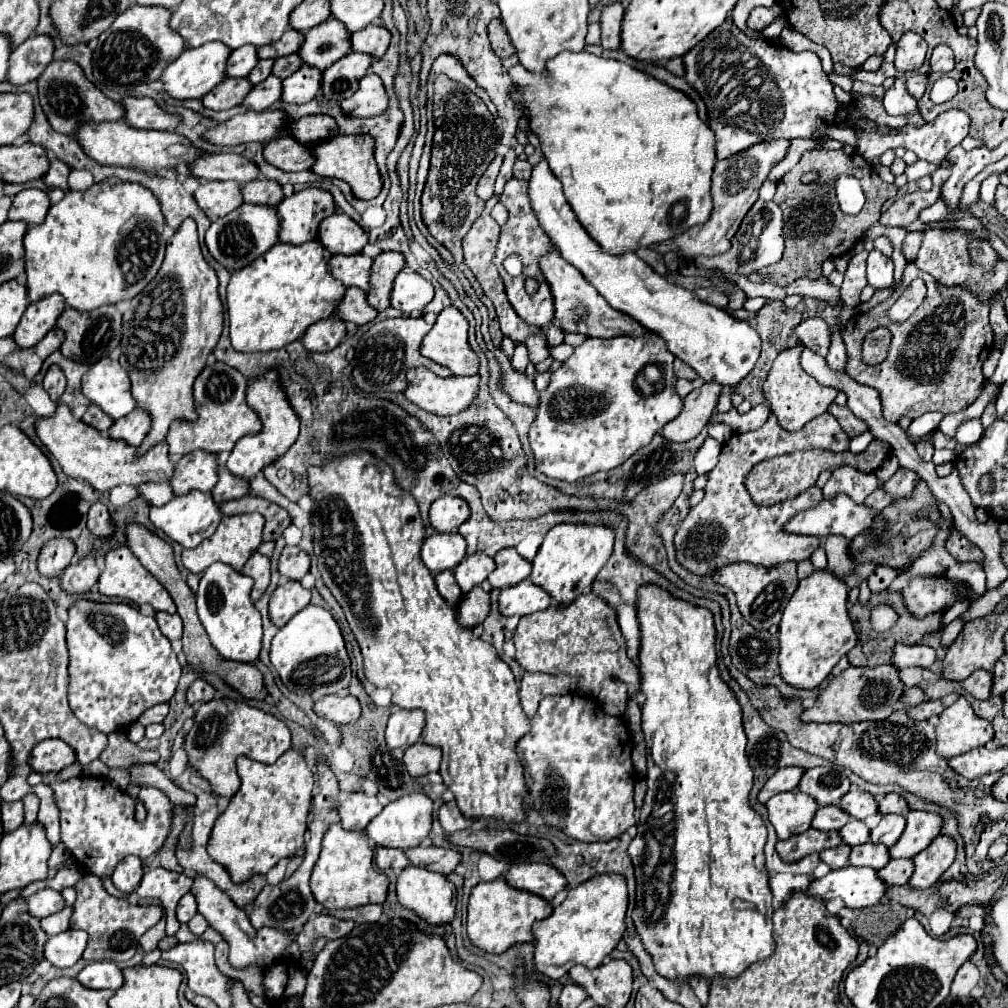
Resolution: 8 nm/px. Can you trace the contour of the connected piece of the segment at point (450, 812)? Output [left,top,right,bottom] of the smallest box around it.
[439,801,471,833]

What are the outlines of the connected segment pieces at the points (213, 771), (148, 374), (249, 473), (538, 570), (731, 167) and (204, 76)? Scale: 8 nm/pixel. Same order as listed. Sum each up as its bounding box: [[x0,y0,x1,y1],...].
[[185,699,291,799],[121,219,223,455],[227,371,299,481],[529,523,613,607],[679,141,789,257],[159,43,229,101]]

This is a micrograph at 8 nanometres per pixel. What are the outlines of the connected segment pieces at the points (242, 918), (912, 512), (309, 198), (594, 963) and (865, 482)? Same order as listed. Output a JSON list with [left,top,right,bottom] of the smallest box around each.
[[191,873,297,970],[847,479,937,567],[277,189,335,245],[533,875,627,979],[821,467,879,503]]

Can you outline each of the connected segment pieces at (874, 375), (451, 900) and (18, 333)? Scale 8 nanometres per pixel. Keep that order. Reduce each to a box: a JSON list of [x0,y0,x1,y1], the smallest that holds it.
[[843,263,993,423],[397,865,455,925],[13,293,65,349]]

